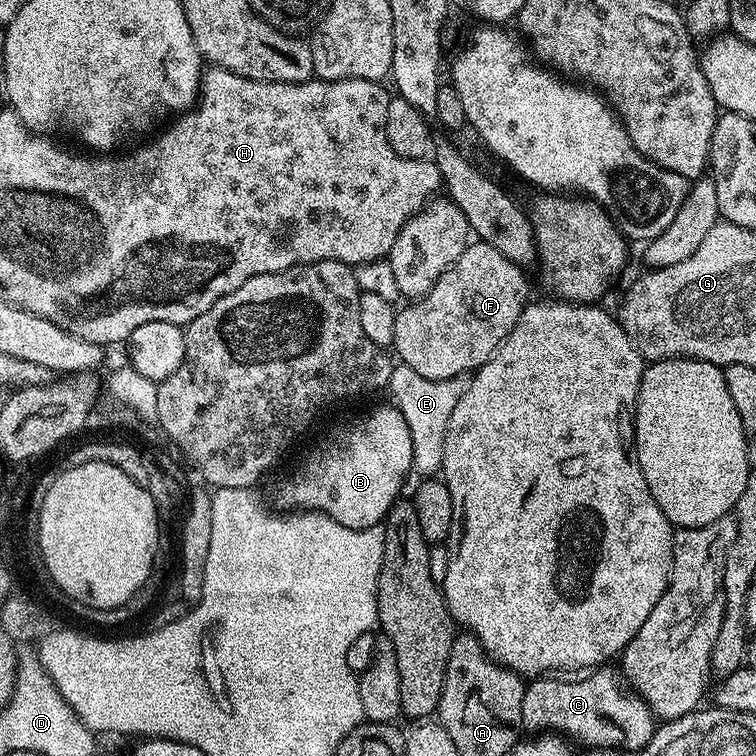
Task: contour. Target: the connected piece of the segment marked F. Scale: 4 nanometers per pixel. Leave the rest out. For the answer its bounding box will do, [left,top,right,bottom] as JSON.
[392,242,529,380]

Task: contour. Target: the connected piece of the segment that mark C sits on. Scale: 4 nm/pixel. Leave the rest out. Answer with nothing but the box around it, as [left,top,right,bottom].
[522,666,658,750]

